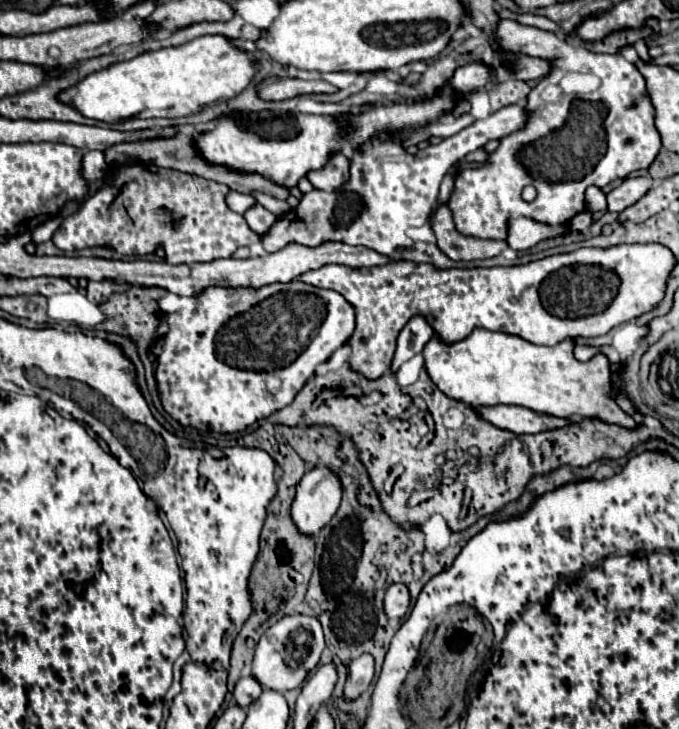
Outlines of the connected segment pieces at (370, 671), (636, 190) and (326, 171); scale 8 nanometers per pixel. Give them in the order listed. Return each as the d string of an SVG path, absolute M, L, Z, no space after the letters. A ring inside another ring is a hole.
M364 653L358 659L354 659L348 667L348 679L344 685L344 697L346 701L358 699L370 685L374 677L374 659L372 655Z
M634 177L626 179L620 187L616 187L612 193L608 193L608 211L620 213L628 207L632 207L638 199L642 199L654 185L652 177Z
M338 153L326 163L326 167L308 173L308 179L320 191L336 191L348 181L348 171L350 171L350 161L342 153Z

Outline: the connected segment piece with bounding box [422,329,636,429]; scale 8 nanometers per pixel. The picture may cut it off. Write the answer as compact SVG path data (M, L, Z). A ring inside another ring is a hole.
M474 329L468 339L454 345L432 337L422 355L424 369L432 383L450 399L466 405L520 405L556 417L588 417L616 423L618 427L636 427L634 419L610 397L606 355L598 353L590 361L580 363L574 357L574 339L544 347L528 343L518 335Z

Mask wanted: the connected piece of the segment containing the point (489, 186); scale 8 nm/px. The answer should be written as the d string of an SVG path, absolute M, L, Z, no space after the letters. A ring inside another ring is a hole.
M498 19L496 45L504 53L524 53L530 57L546 57L546 59L552 59L554 63L552 63L550 75L544 77L530 91L526 99L526 111L528 111L526 125L520 131L514 131L512 135L506 135L504 139L500 139L498 147L492 153L488 153L486 161L480 167L464 169L456 175L456 183L454 183L454 191L448 201L448 207L452 211L452 219L460 235L480 237L480 239L506 239L508 221L514 217L526 217L546 225L568 225L568 219L576 217L580 211L586 209L584 193L590 185L596 185L602 189L608 183L620 177L628 177L638 169L648 169L654 163L662 143L660 143L660 133L656 131L655 109L648 97L645 79L634 63L626 61L622 55L592 53L576 41L568 43L564 35L542 31L536 27L526 27L510 19ZM568 73L596 75L600 79L600 87L592 93L568 95L558 103L544 103L540 99L540 93L548 85L560 83L560 79ZM526 185L532 185L536 189L534 201L522 199L522 189Z

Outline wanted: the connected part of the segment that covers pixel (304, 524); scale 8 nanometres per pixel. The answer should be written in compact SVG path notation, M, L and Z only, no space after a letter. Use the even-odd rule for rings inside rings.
M314 467L306 471L296 487L292 501L292 521L298 531L308 537L316 537L318 531L330 523L342 497L340 479L326 467Z

